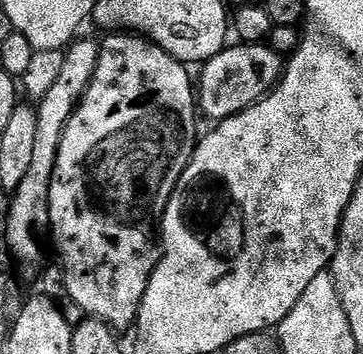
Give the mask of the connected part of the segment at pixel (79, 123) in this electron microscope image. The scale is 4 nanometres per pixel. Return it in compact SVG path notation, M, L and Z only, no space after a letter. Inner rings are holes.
M116 32L102 38L99 47L99 62L97 71L87 88L85 95L79 101L73 115L61 137L61 147L57 151L57 167L53 169L53 183L49 191L49 207L51 215L51 232L53 249L59 252L63 260L63 269L67 272L67 293L71 301L79 309L84 309L84 314L104 321L116 331L122 331L136 324L139 308L145 299L145 291L151 282L155 266L159 264L161 256L161 226L163 212L167 209L169 199L173 195L175 185L182 181L183 172L189 167L191 157L195 153L195 146L200 140L199 121L195 118L197 113L197 89L193 84L193 77L187 74L188 66L178 61L173 55L167 54L161 46L155 45L144 36L132 32Z

